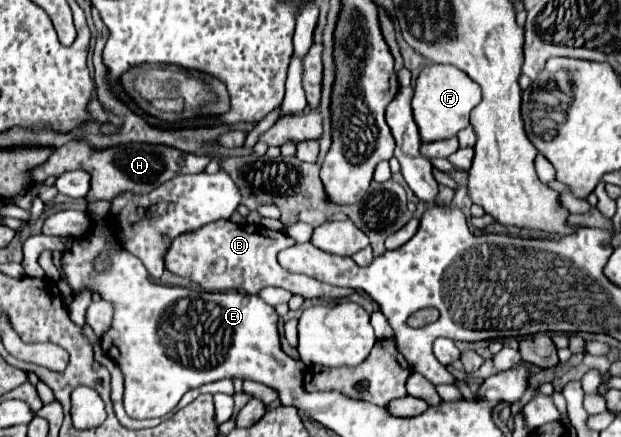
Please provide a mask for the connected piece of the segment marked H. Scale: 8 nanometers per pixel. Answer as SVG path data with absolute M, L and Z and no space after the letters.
M73 138L65 146L57 148L51 158L31 174L33 182L41 182L47 176L61 176L65 170L85 170L91 174L91 188L85 196L87 202L95 200L113 200L123 192L131 194L149 194L173 176L179 174L199 174L209 164L209 156L189 154L165 144L147 144L147 142L129 142L111 148L97 150L83 138Z

